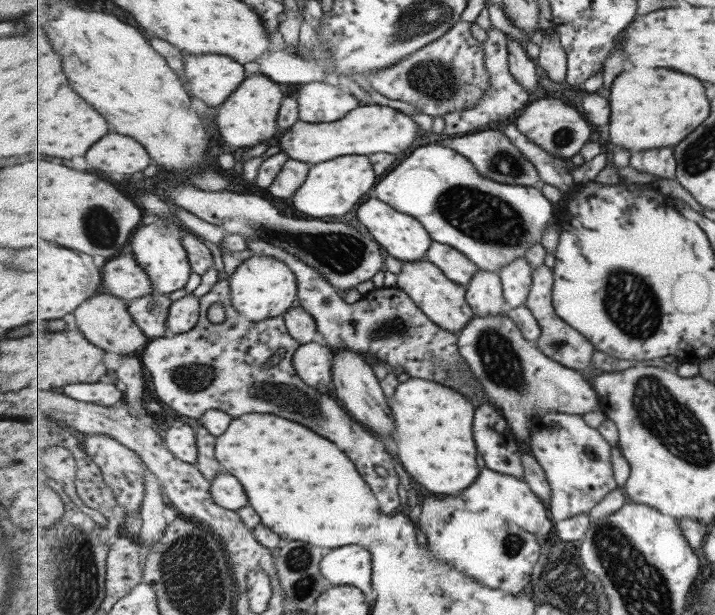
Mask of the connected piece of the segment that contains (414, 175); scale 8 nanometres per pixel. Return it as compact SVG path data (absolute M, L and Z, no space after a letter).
M437 144L414 150L393 171L380 178L370 195L390 204L395 210L417 218L435 241L455 247L479 268L496 273L518 258L526 258L531 246L541 242L547 224L551 226L558 219L553 209L554 204L543 196L541 189L491 179L479 173L471 160L463 154Z

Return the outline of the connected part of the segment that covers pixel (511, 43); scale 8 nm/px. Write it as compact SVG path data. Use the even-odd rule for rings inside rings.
M509 37L508 41L510 73L515 81L525 88L527 93L535 92L539 78L537 78L537 62L525 50L524 43Z

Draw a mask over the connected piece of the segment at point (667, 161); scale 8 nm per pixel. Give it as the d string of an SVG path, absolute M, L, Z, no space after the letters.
M674 148L645 150L645 152L631 154L630 169L658 176L659 179L676 178L678 163Z

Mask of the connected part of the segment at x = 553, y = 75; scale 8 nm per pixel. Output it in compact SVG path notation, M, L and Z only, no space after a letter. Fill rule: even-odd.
M555 27L543 31L544 39L540 44L541 54L537 59L538 64L546 70L548 78L555 83L567 82L568 54L563 48Z

